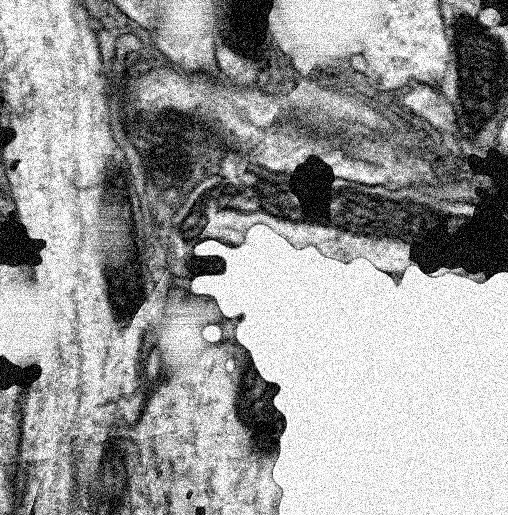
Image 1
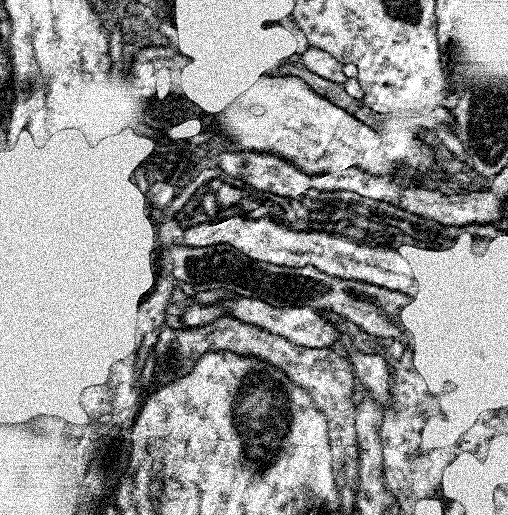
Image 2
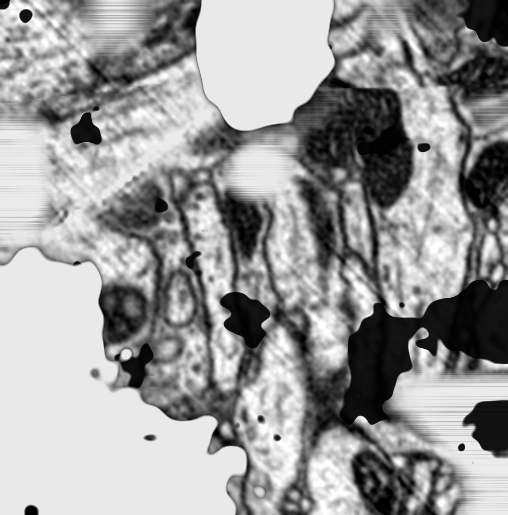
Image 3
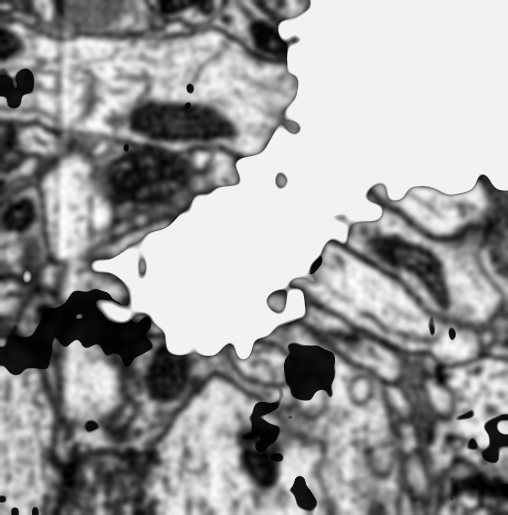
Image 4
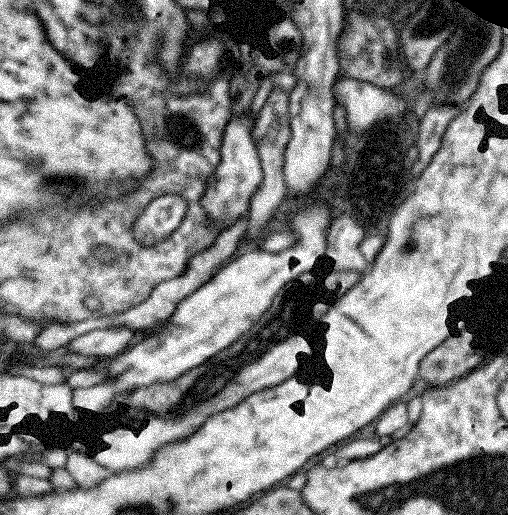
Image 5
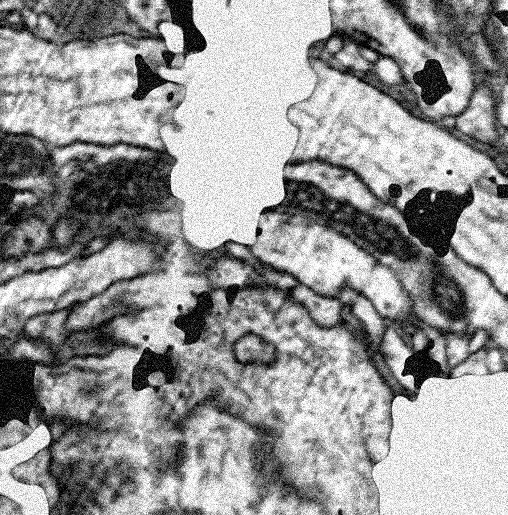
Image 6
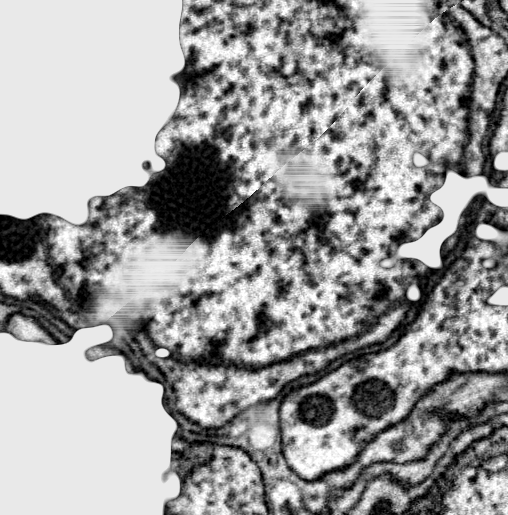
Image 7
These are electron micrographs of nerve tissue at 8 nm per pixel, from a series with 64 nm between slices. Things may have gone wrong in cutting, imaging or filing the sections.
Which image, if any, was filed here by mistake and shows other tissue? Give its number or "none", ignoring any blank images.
7

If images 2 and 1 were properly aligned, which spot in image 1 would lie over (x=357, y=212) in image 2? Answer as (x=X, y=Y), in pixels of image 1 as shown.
(x=350, y=199)

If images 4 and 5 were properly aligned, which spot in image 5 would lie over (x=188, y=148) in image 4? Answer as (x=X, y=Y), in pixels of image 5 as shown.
(x=381, y=241)

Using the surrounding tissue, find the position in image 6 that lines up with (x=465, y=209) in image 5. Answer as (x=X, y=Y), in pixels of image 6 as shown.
(x=124, y=93)

